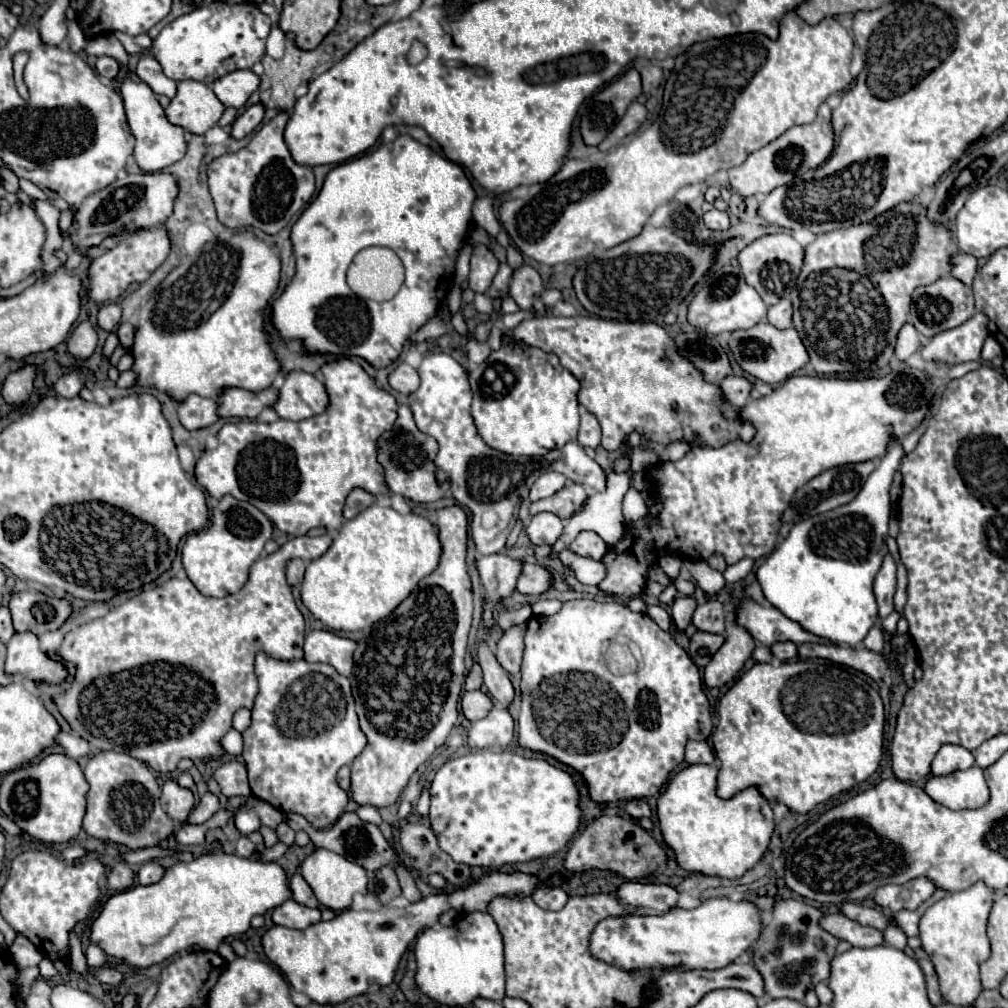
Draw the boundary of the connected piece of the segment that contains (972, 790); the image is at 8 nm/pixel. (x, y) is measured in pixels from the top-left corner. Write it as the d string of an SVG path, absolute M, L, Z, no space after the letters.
M973 765L967 771L955 771L941 777L931 777L923 791L947 809L977 809L989 801L989 789L983 769Z

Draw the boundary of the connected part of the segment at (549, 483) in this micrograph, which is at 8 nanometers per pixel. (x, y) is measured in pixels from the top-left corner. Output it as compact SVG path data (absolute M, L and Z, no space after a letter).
M543 473L535 485L531 487L531 501L537 501L537 499L545 499L545 497L551 497L555 495L557 491L561 491L565 485L569 483L569 479L565 475L559 475L559 473Z

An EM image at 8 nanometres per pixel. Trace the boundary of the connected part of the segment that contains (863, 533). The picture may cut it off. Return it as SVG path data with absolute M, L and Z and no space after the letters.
M891 441L887 455L879 459L877 469L869 475L867 483L851 503L793 525L789 537L771 555L767 555L761 567L757 569L757 581L763 589L765 599L771 605L775 605L789 619L797 621L803 629L819 637L825 637L837 645L861 643L867 637L869 629L877 625L879 615L877 615L877 603L873 595L873 579L883 563L883 557L889 553L887 537L889 537L889 521L891 521L891 507L893 507L889 489L893 483L893 473L901 463L901 457L903 457L903 449L899 441Z

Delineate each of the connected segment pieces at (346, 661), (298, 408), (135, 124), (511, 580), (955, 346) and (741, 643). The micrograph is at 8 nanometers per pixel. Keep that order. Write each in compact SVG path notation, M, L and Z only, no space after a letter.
M311 631L305 637L305 659L309 663L331 663L345 677L351 675L353 653L355 641L339 637L331 631Z
M293 371L285 377L285 383L279 389L279 401L273 409L283 419L299 421L327 411L327 403L327 389L321 379L303 371Z
M127 71L127 77L121 85L121 95L123 95L131 133L137 139L137 143L135 143L137 165L147 173L155 173L155 171L161 171L163 167L179 161L187 151L185 131L179 125L173 125L167 121L165 109L161 107L157 95L151 91L151 87L147 87L147 83L143 83L135 73Z
M503 553L485 555L475 561L481 585L485 587L487 599L499 613L499 625L503 629L511 627L511 613L505 607L505 599L515 593L515 583L523 571L523 561L513 559Z
M975 313L967 323L931 337L929 343L921 347L921 355L925 361L941 361L949 365L979 361L987 335L987 317L983 313Z
M735 611L727 615L727 637L723 647L711 657L709 665L705 667L705 685L707 687L723 687L725 683L733 681L739 673L743 663L751 657L755 649L755 639L735 623Z

